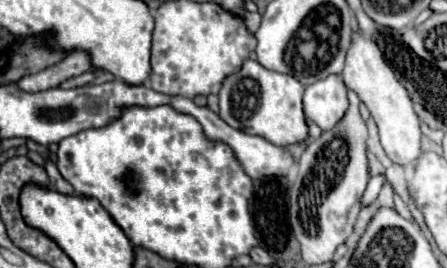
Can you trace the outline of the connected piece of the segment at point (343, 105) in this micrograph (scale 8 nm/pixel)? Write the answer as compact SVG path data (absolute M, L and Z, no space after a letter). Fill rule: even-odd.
M338 74L310 84L304 90L304 112L322 130L332 130L348 110L348 90Z

